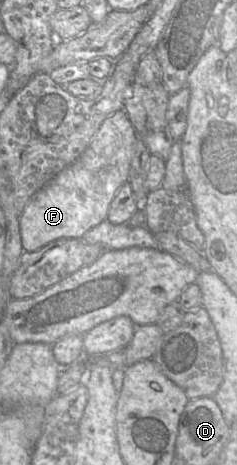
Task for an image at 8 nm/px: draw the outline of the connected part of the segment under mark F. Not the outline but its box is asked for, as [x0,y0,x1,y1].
[19,110,138,252]

